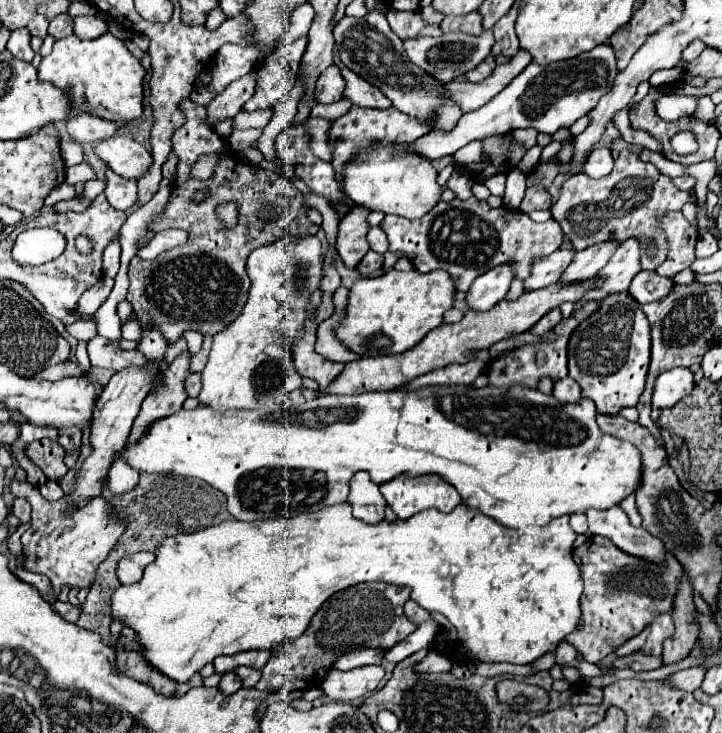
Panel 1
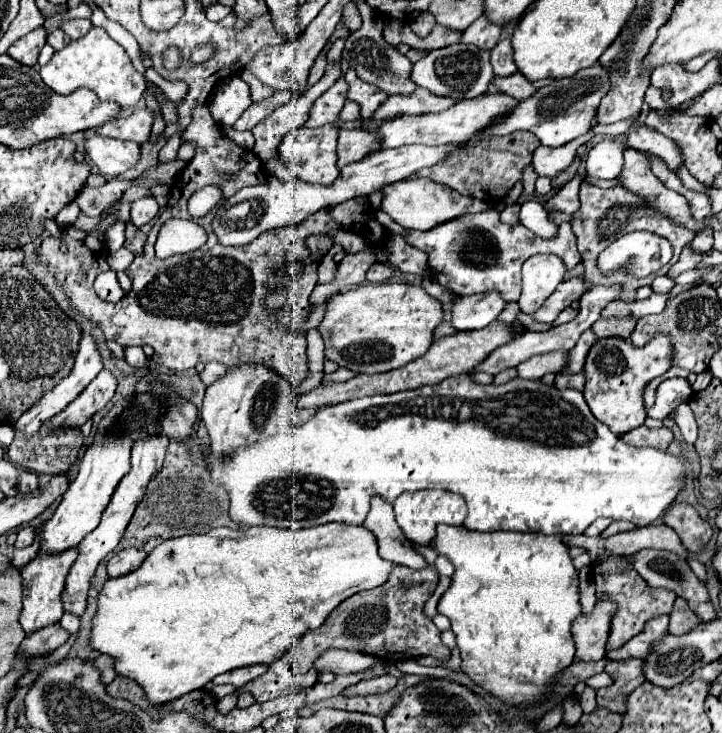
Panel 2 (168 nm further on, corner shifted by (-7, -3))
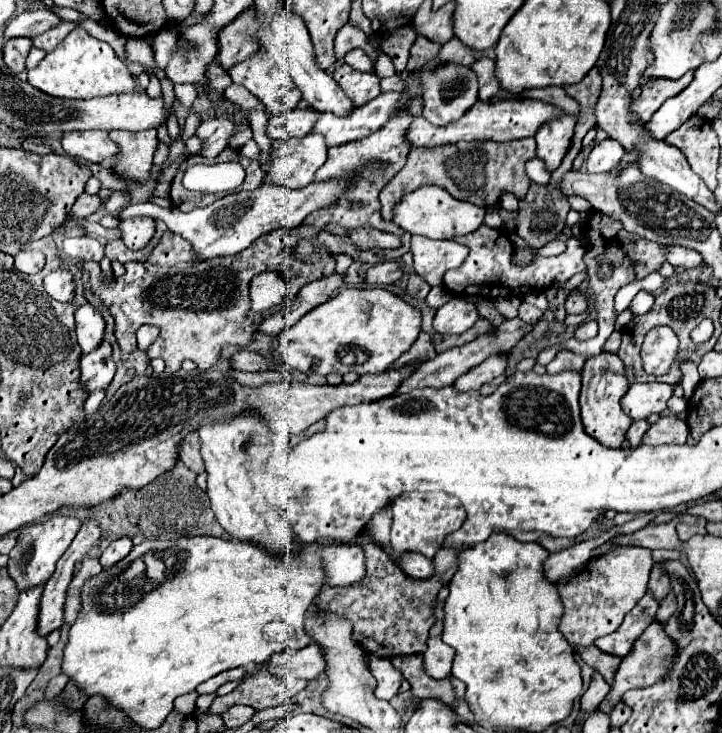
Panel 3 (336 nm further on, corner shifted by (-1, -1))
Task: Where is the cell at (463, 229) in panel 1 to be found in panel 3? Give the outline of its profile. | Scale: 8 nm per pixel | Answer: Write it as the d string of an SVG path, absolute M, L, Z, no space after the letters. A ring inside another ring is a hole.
M483 225L477 231L473 231L473 235L465 235L455 241L467 245L469 255L461 267L449 269L443 275L443 285L449 291L459 293L459 295L477 295L477 297L499 299L499 297L509 297L509 295L527 295L527 293L541 291L541 289L545 291L551 287L557 289L563 283L567 283L575 273L585 269L585 261L583 261L585 247L577 235L567 241L565 253L561 253L557 257L537 255L537 259L529 267L513 267L513 245L505 231L497 231L497 229Z

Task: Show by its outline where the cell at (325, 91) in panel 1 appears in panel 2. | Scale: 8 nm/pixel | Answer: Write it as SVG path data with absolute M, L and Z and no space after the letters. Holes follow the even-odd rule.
M339 77L311 107L307 127L321 127L325 123L335 123L339 111L343 109L343 103L347 99L347 81L345 77Z

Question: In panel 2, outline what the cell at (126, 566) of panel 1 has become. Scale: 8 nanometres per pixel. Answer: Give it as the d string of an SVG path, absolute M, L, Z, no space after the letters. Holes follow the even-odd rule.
M123 549L119 551L109 563L107 563L107 573L109 577L123 577L133 573L135 569L141 567L143 559L147 557L147 553L143 553L141 549Z

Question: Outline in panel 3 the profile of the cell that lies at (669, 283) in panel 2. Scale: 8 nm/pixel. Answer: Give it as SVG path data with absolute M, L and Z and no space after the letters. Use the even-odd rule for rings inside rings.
M639 291L635 297L633 297L633 301L629 303L629 309L631 309L631 313L633 315L645 315L651 307L653 307L653 295L649 293L649 291Z

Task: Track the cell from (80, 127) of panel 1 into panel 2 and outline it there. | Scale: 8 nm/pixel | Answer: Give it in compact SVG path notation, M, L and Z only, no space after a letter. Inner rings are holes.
M139 109L131 113L129 117L119 117L113 121L103 123L97 133L103 137L113 137L113 139L127 139L135 143L145 143L153 125L153 113L149 109Z

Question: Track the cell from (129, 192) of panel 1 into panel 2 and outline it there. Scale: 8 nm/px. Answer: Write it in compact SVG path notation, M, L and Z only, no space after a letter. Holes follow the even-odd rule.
M151 195L141 197L131 203L131 221L137 227L141 227L141 225L149 223L157 215L157 211L159 211L159 205L157 205L155 197L151 197Z

